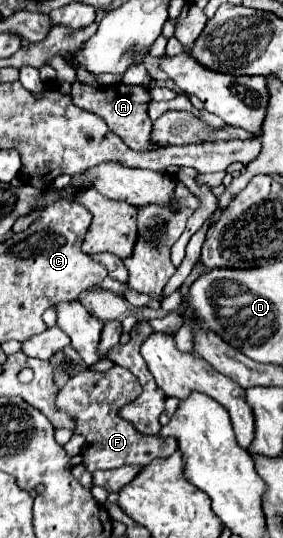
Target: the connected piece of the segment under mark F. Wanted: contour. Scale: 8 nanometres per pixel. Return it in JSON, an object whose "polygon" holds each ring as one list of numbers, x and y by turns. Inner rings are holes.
{"polygon":[[112,366,108,372,96,372,96,370,82,370,74,378,66,382,66,386,56,396,56,408,60,412,70,414,74,420,74,436,84,436,86,442,80,448,82,464,88,472,94,470,108,470,108,468,120,468,120,466,144,466,150,464,154,458,166,458,174,450,178,450,178,442,174,438,164,436,146,436,134,428,128,420,122,420,118,416,120,408,134,402,142,392,142,386,138,378,122,368]]}

